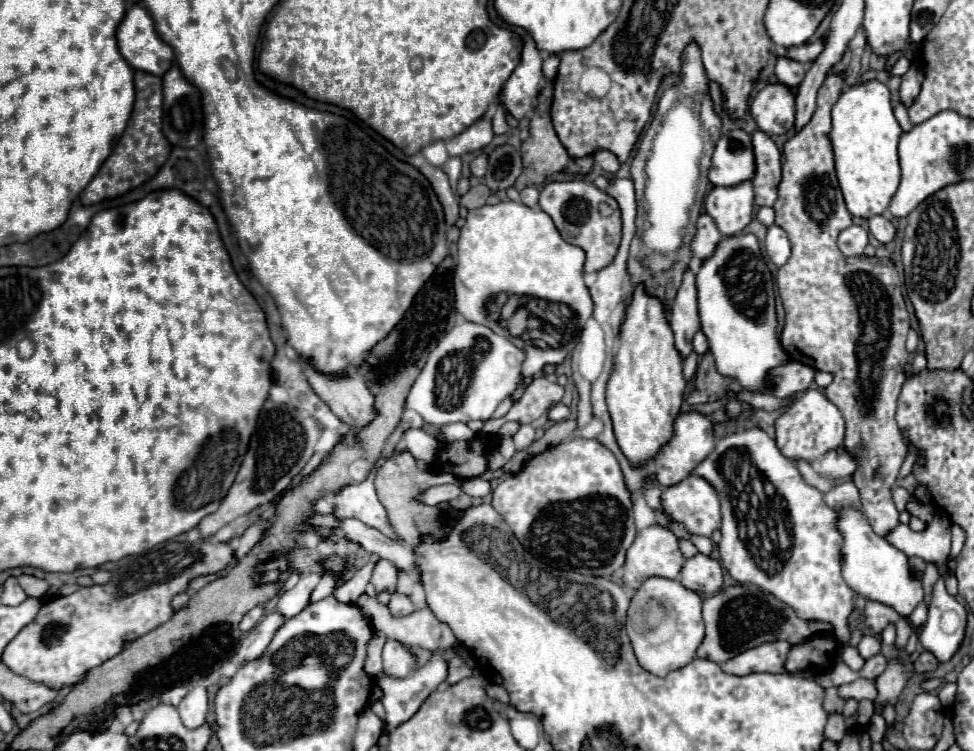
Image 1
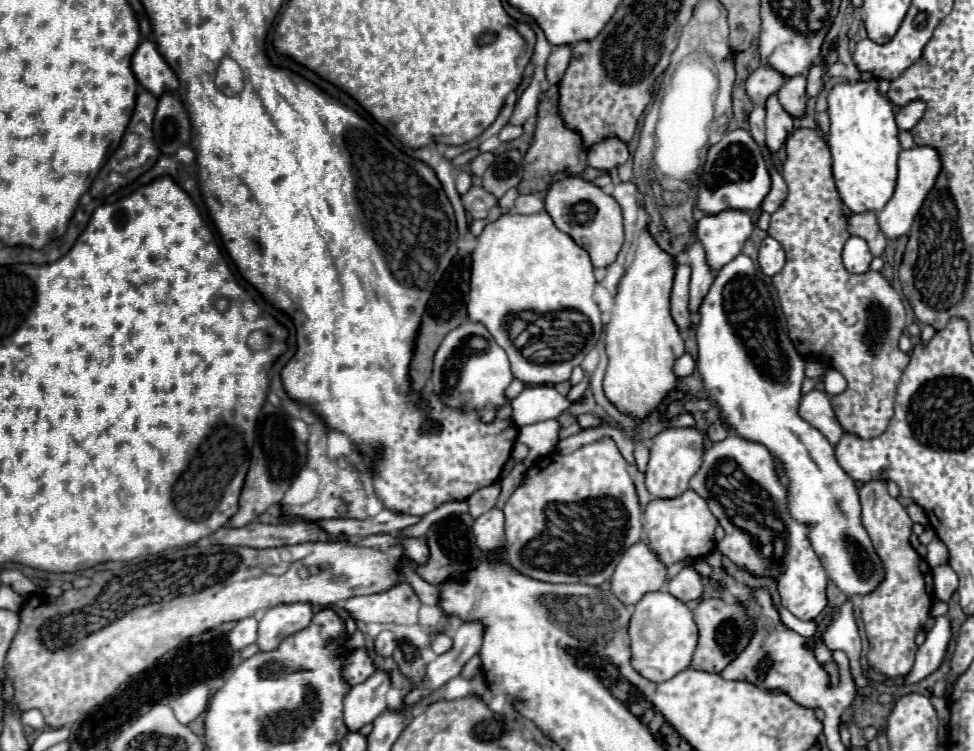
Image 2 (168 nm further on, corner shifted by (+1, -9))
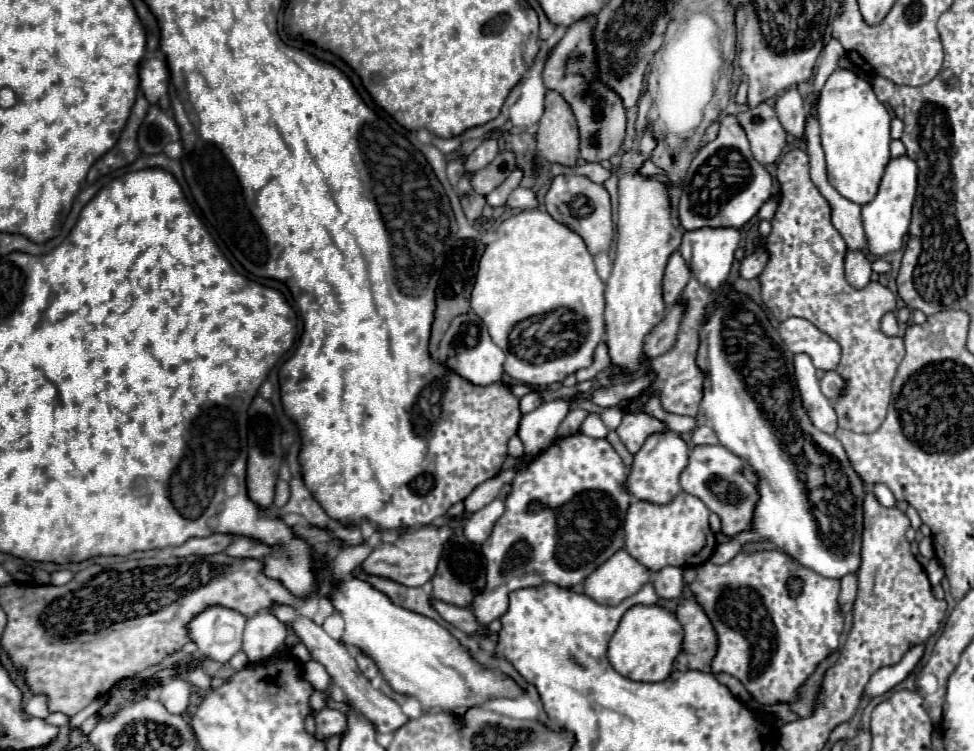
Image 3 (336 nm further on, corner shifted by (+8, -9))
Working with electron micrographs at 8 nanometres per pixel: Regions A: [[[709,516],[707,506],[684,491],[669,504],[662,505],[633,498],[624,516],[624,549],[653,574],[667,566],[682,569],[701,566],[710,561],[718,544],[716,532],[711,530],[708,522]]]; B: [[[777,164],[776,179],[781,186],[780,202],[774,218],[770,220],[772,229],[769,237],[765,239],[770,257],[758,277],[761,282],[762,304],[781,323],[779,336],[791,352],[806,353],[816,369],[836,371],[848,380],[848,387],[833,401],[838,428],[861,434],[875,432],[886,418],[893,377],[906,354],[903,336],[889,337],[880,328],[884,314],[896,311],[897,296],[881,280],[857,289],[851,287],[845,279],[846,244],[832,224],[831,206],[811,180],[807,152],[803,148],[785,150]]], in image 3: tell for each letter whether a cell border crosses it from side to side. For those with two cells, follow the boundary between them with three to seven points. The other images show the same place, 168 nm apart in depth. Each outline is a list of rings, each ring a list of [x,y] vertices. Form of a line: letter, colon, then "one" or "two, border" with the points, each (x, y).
A: one
B: two, border (780, 322), (793, 315), (804, 317), (829, 335), (840, 346), (841, 351), (836, 371)

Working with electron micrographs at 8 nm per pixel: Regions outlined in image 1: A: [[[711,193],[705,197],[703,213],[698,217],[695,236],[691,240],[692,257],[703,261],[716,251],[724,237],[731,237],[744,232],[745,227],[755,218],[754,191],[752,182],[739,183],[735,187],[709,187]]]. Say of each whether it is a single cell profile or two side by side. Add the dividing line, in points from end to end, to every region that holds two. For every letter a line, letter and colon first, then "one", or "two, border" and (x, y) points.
A: two, border (703, 213), (712, 220), (716, 228), (724, 236)

